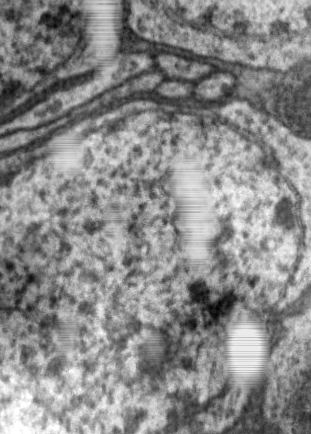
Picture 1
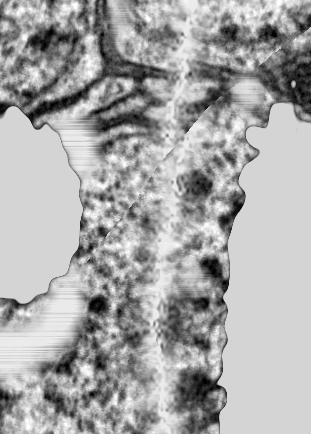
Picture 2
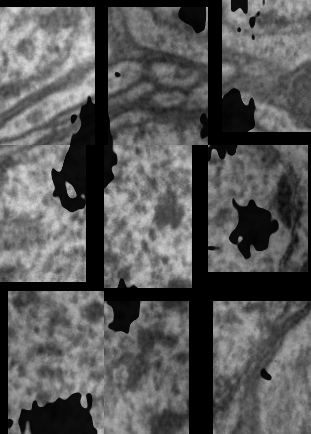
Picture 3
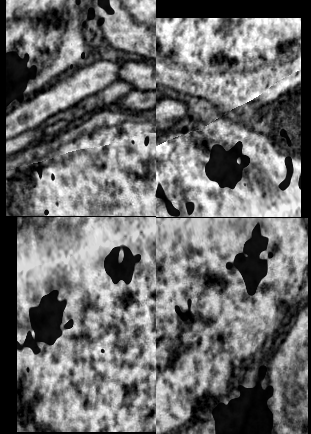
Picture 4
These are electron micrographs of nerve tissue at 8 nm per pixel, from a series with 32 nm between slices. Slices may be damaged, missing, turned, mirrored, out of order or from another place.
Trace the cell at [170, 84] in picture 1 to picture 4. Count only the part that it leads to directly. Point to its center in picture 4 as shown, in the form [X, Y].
[135, 100]

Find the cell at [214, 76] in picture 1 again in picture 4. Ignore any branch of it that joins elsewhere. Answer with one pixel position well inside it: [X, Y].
[165, 113]

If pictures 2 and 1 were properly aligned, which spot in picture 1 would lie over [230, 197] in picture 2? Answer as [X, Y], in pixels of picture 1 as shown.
[217, 220]

